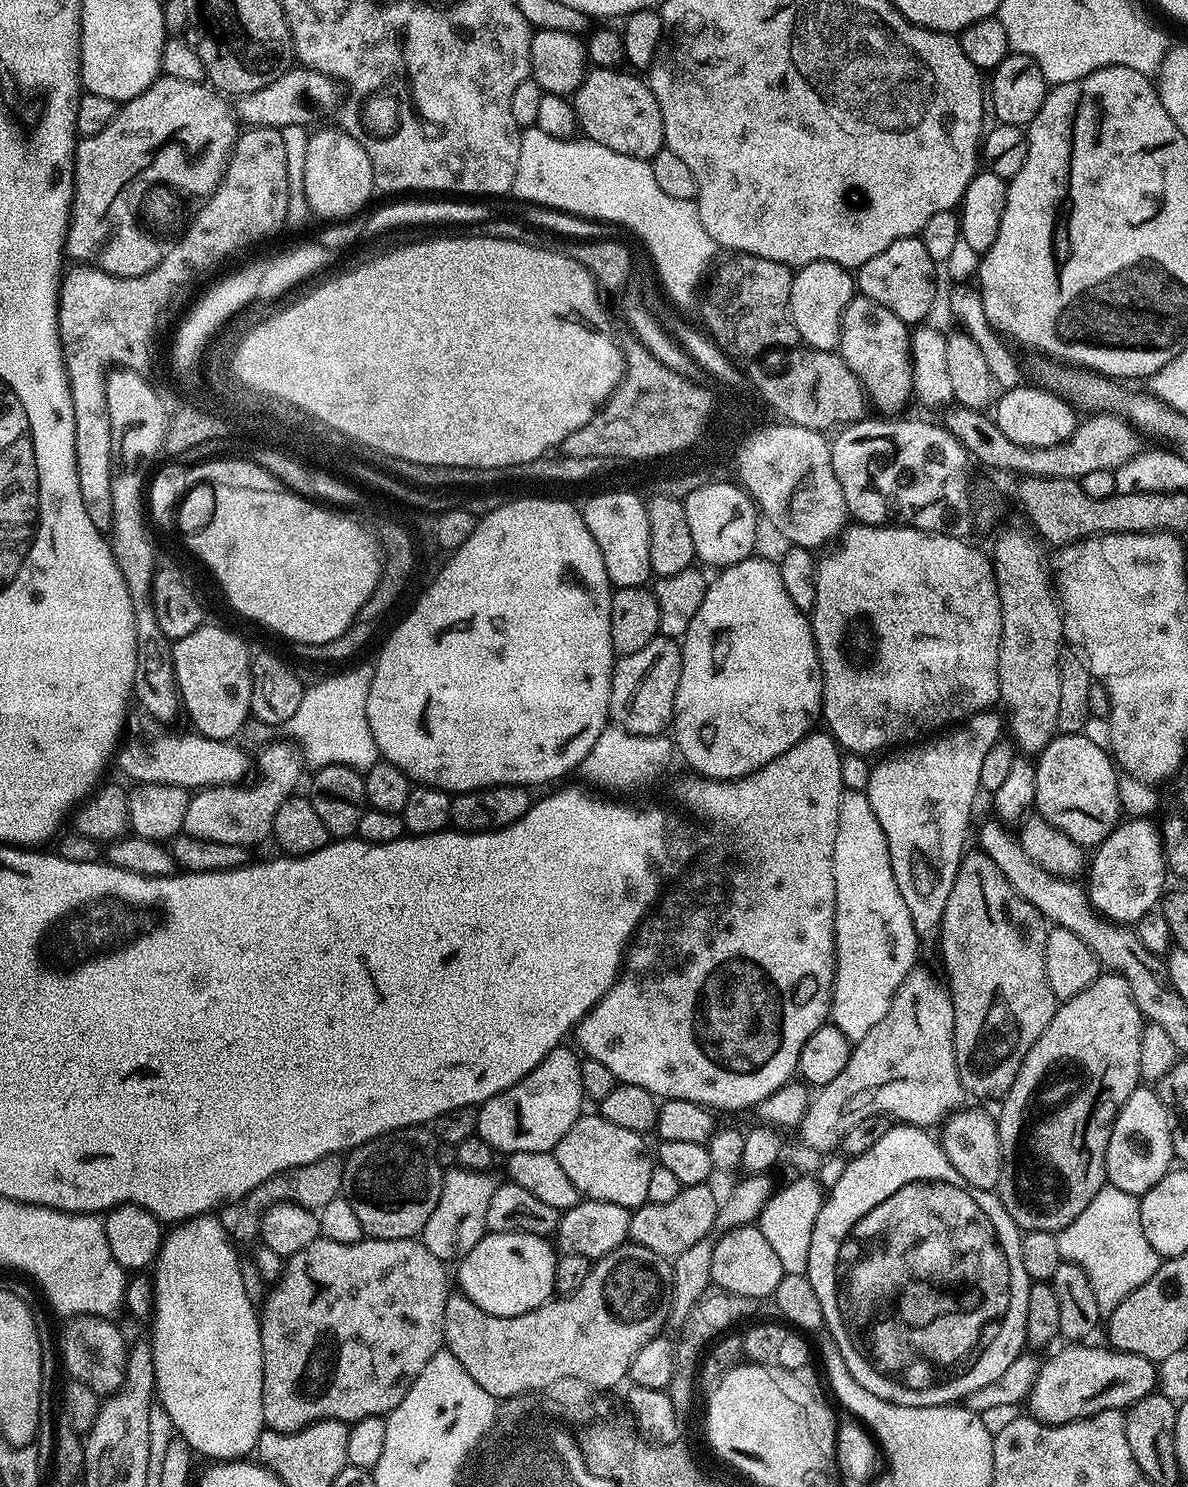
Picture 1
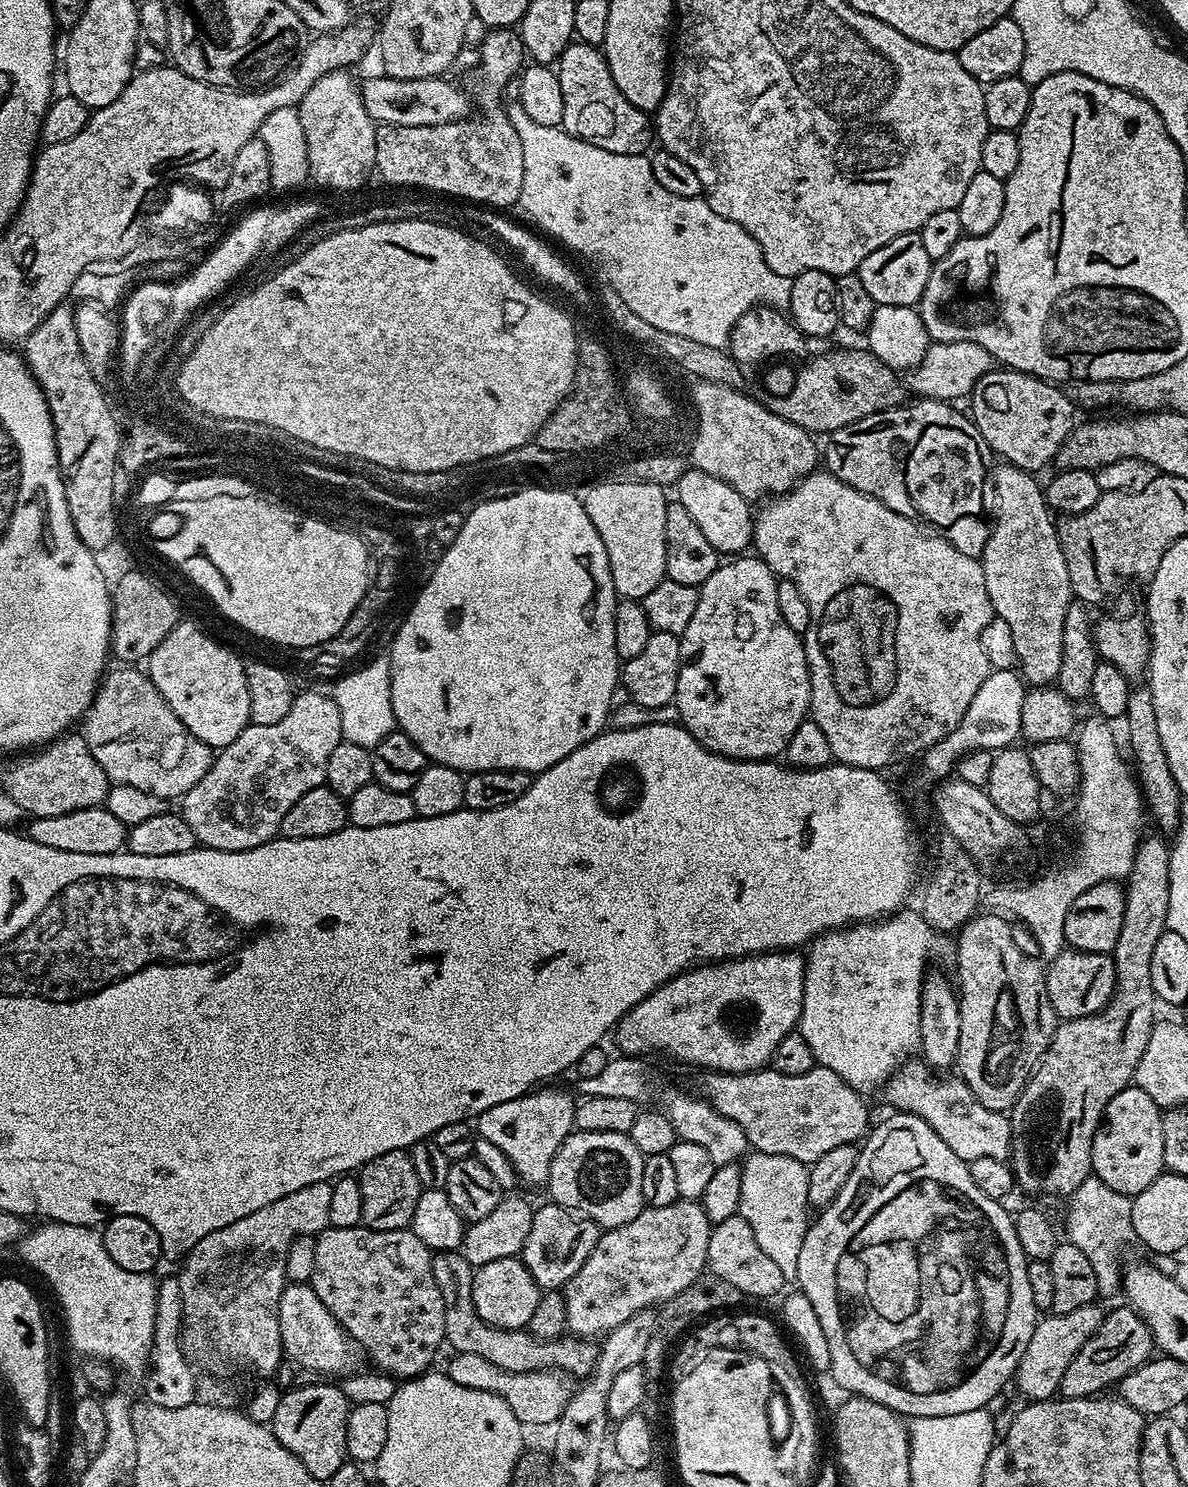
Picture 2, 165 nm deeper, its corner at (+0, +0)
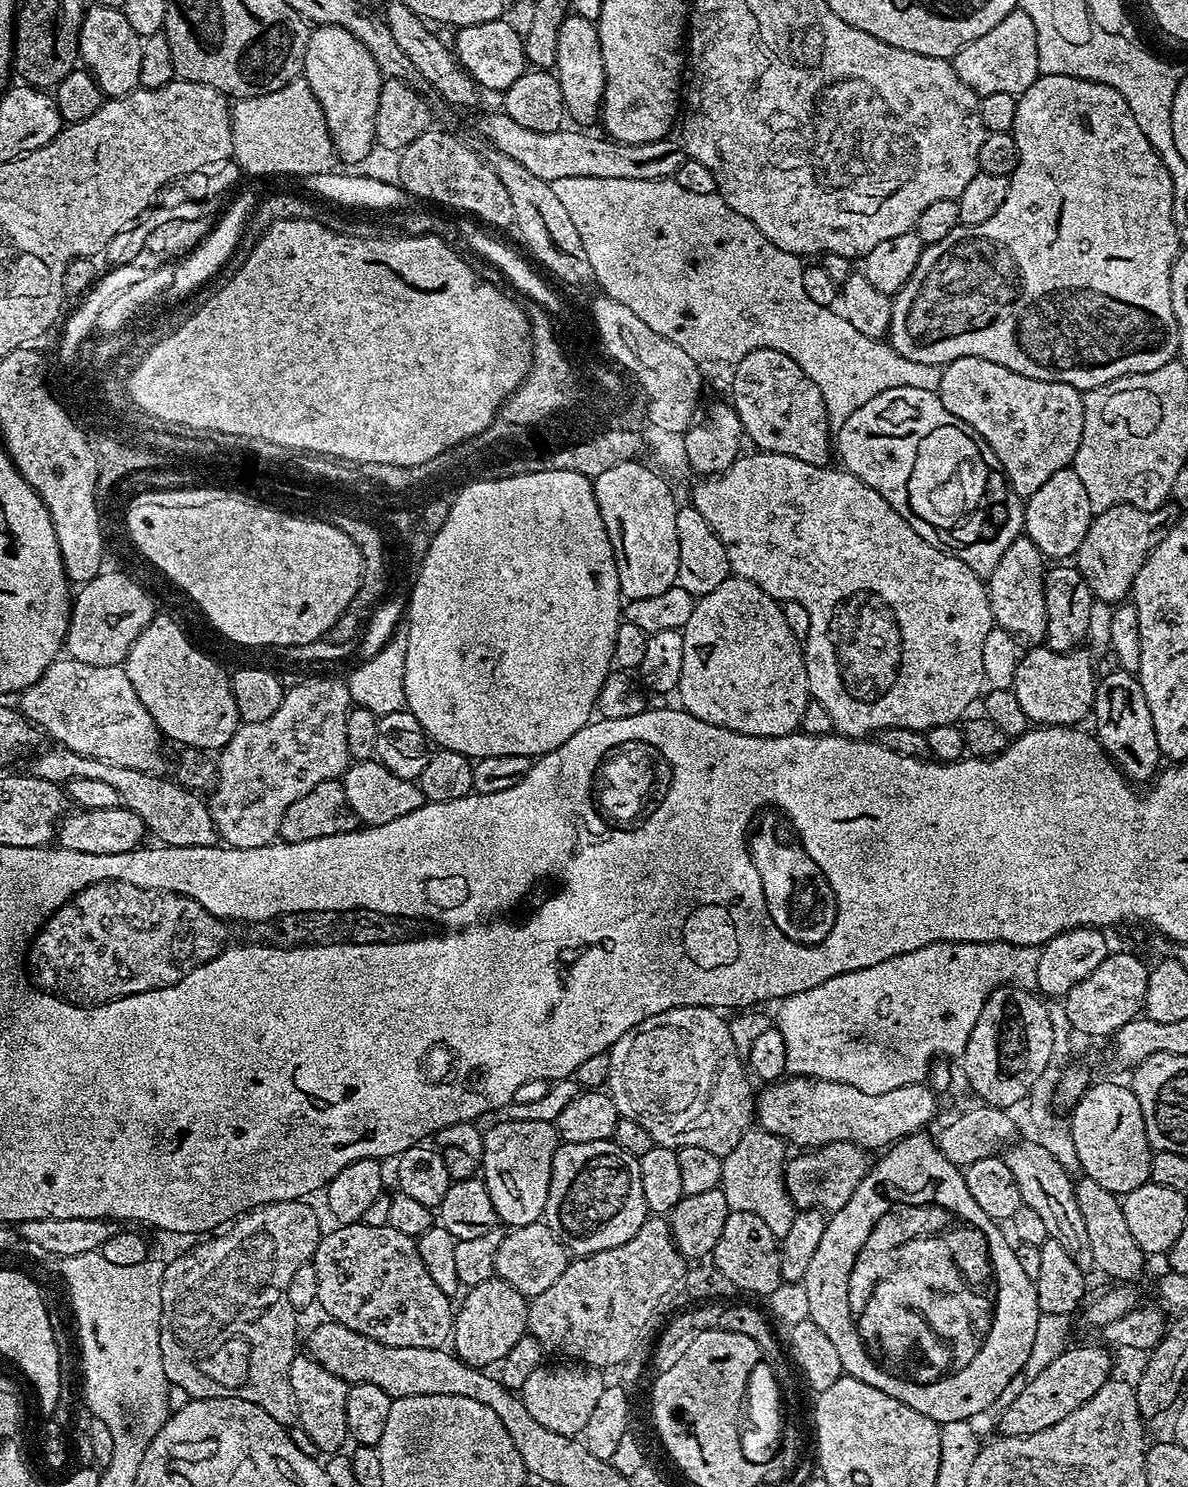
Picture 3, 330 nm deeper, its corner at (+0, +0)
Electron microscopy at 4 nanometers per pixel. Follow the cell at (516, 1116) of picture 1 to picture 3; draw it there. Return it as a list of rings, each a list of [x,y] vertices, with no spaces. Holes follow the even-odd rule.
[[[500,1118],[493,1128],[485,1127],[483,1134],[482,1179],[486,1190],[490,1190],[499,1223],[508,1224],[509,1229],[537,1223],[544,1215],[552,1159],[558,1147],[555,1123]]]

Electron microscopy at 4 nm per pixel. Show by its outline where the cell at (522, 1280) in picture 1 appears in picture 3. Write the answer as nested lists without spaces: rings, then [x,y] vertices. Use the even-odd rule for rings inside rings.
[[[499,1278],[467,1289],[463,1296],[464,1301],[458,1304],[454,1312],[451,1347],[470,1366],[482,1369],[495,1366],[510,1351],[510,1346],[514,1346],[514,1342],[527,1333],[528,1300],[521,1292],[514,1290],[514,1286]]]

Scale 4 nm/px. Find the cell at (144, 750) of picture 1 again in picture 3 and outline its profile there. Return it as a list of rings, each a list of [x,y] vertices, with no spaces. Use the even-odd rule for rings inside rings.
[[[57,658],[52,665],[34,682],[19,693],[19,711],[24,719],[31,721],[41,733],[49,732],[57,745],[69,748],[74,754],[88,759],[114,763],[116,766],[130,767],[133,770],[159,773],[164,764],[164,748],[160,745],[162,733],[150,718],[150,710],[142,706],[142,698],[138,698],[138,690],[130,682],[121,665],[86,666],[86,662],[78,662],[71,658]]]

